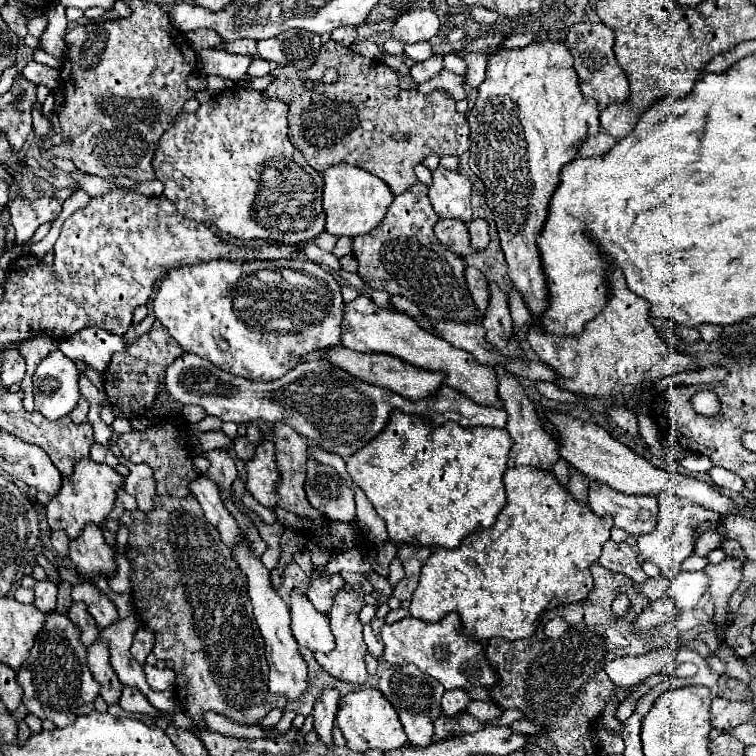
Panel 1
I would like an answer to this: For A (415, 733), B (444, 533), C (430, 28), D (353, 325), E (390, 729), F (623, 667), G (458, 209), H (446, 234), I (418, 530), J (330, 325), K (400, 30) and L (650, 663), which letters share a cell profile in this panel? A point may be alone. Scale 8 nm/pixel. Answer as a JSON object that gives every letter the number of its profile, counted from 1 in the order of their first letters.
{"A":1,"B":2,"C":3,"D":4,"E":5,"F":6,"G":7,"H":8,"I":2,"J":9,"K":3,"L":6}

